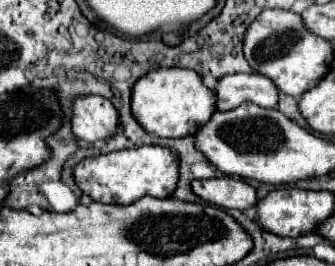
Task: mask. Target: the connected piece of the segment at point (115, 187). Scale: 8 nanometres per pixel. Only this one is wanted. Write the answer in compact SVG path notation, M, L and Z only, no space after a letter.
M145 146L133 150L119 150L109 154L95 154L91 158L81 160L73 168L75 184L81 188L85 196L95 202L105 204L129 204L137 202L143 196L157 196L165 198L177 188L177 156L171 150L161 146Z

